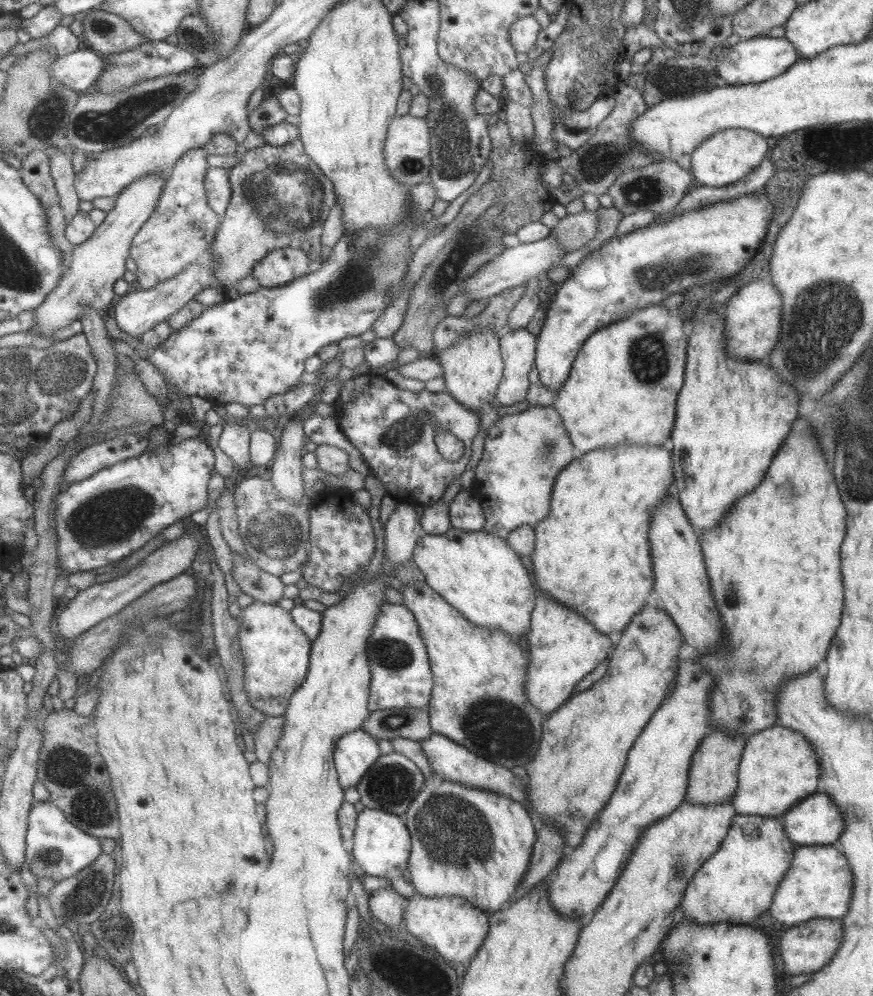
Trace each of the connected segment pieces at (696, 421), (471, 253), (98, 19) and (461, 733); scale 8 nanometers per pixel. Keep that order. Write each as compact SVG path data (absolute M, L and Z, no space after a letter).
M708 300L702 301L698 304L697 308L693 311L689 326L687 327L688 339L686 346L686 357L684 364L684 375L682 387L679 389L675 402L675 422L670 432L670 440L673 445L673 449L670 452L672 458L674 486L672 487L675 493L675 497L678 499L679 504L683 507L683 512L687 517L687 520L695 525L695 528L699 530L710 529L713 525L721 520L721 517L728 513L731 505L734 505L736 498L746 495L745 492L749 488L755 488L761 482L767 466L773 458L773 454L779 450L783 438L787 436L789 428L791 428L791 422L797 418L797 404L799 404L799 396L795 394L795 388L793 386L787 386L785 382L779 382L779 378L775 378L775 372L767 366L767 362L763 360L753 361L738 361L735 357L727 357L725 352L725 335L724 335L724 320L721 317L721 309L709 308L710 302Z
M480 219L448 239L447 244L439 254L436 254L433 262L425 267L423 274L412 288L403 322L390 338L396 349L411 347L418 350L420 356L431 353L434 346L433 329L448 315L446 308L451 297L459 290L465 279L505 248L500 239L503 234L505 232L494 222Z
M89 9L82 19L84 45L101 55L129 50L147 41L120 16L101 9Z
M424 582L403 585L402 604L413 614L419 636L426 646L426 653L432 672L433 687L428 701L430 729L449 740L464 746L479 758L503 766L525 768L535 756L542 735L542 714L534 709L525 694L525 678L529 658L519 647L517 640L500 630L479 628L465 619L455 608L449 606Z

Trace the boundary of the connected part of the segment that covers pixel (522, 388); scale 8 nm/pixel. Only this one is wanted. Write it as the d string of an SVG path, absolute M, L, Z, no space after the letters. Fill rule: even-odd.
M505 329L498 338L503 361L502 377L495 391L495 401L505 406L526 399L528 372L534 363L536 335L525 329Z

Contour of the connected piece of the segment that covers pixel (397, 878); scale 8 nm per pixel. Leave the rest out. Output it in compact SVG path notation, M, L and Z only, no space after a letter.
M359 807L356 813L356 827L353 836L352 858L358 864L358 873L385 877L395 892L405 898L415 894L414 886L403 879L410 851L409 830L396 814L367 807Z

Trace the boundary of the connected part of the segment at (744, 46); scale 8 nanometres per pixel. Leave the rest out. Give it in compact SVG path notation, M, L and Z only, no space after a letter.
M759 35L753 38L742 39L739 42L725 44L715 57L717 74L725 84L758 84L783 74L798 58L790 42L782 36L771 38Z

